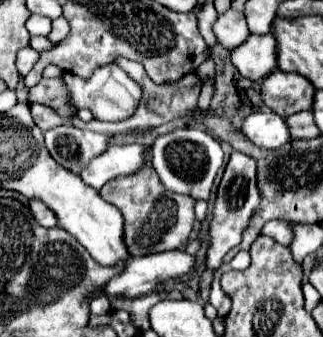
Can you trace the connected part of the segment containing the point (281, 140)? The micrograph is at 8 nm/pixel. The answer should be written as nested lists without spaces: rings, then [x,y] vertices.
[[[273,111],[249,115],[249,117],[243,121],[241,131],[243,131],[255,145],[265,147],[265,149],[277,149],[277,147],[283,147],[283,145],[287,145],[287,143],[293,141],[285,119],[279,117],[279,115],[275,115]]]

